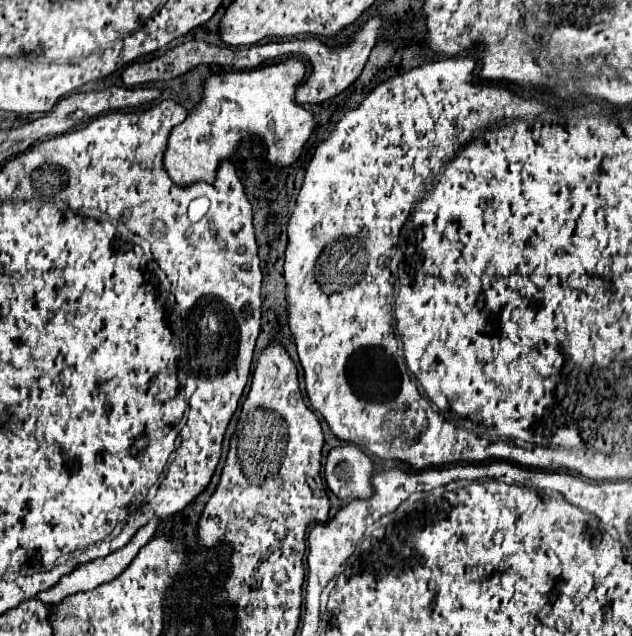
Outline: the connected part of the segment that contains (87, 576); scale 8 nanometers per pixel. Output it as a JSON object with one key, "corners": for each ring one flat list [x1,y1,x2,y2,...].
{"corners":[[153,518,151,522,147,522,143,528,139,528,139,532,133,536,133,540,127,546,123,546,121,550,117,550,101,560,91,560,87,564,79,564,73,572,61,576,61,580,55,586,37,594,39,600,43,604,57,604,69,594,75,594,81,590,91,590,103,582,113,580,129,566,129,562,137,556,137,552,151,540,159,522,161,522,159,518]]}

